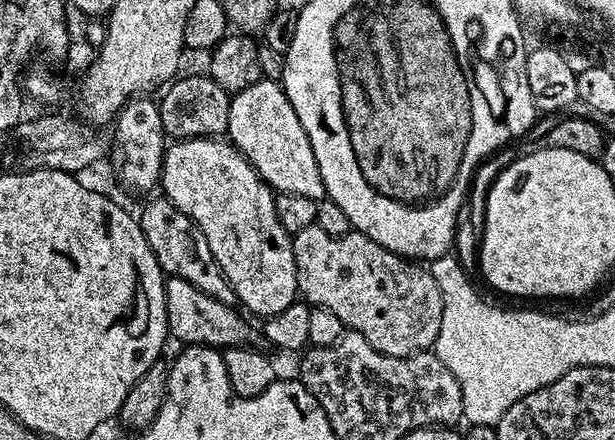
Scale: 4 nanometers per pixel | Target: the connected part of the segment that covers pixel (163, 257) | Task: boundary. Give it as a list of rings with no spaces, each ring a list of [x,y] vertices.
[[[157,198],[138,212],[140,229],[150,246],[150,250],[156,255],[160,268],[168,276],[177,276],[190,286],[202,290],[202,294],[210,294],[210,298],[218,298],[218,302],[235,305],[237,303],[234,290],[226,278],[226,274],[218,266],[210,246],[206,242],[206,234],[198,230],[198,226],[178,206],[174,206],[169,200]]]

